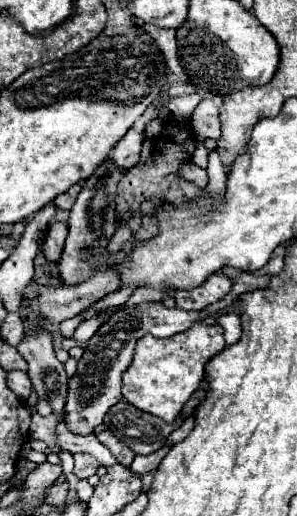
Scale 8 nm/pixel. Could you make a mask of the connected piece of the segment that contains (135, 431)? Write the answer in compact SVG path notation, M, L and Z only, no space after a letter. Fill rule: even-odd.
M119 401L109 409L105 425L115 437L125 441L127 447L131 447L137 455L149 455L165 445L169 433L175 427L179 427L181 421L177 419L175 423L165 423L163 419L151 413L139 411L127 401Z

